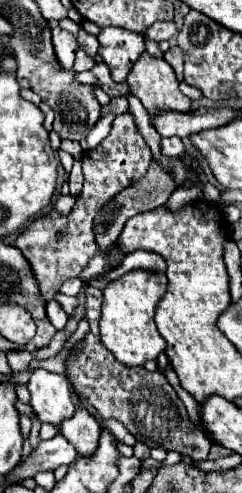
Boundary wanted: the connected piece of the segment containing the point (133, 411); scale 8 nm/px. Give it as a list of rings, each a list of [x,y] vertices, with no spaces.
[[[87,286],[85,290],[85,318],[89,322],[89,332],[83,338],[81,348],[71,348],[65,360],[65,376],[71,384],[71,390],[87,400],[101,418],[115,418],[127,426],[127,430],[143,444],[155,448],[161,446],[165,450],[175,450],[181,454],[189,454],[193,460],[207,460],[211,442],[199,432],[199,428],[191,422],[183,402],[175,398],[173,386],[161,372],[147,372],[143,366],[127,368],[115,360],[115,356],[105,348],[99,334],[101,320],[101,302],[103,292],[95,286]]]

